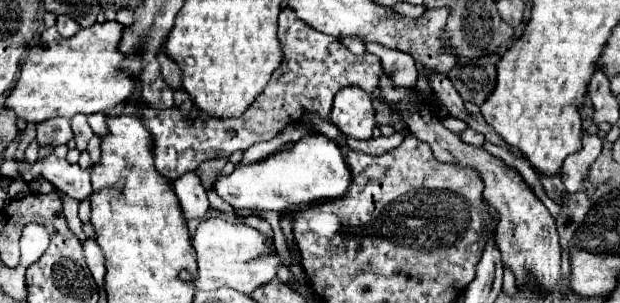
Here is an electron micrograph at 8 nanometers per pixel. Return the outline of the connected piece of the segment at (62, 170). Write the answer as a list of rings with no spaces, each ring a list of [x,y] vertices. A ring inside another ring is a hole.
[[[49,155],[47,159],[37,161],[35,165],[27,165],[25,161],[19,161],[17,167],[25,181],[31,181],[35,175],[43,175],[61,193],[65,193],[77,201],[83,201],[93,193],[91,181],[89,181],[91,169],[81,169],[79,165],[71,165],[71,163],[67,163],[67,159]]]

